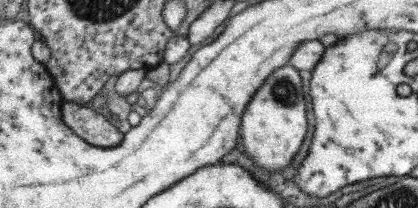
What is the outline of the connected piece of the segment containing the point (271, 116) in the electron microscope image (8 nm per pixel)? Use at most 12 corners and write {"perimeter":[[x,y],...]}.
{"perimeter":[[277,70],[244,115],[244,154],[276,173],[308,135],[300,71]]}

